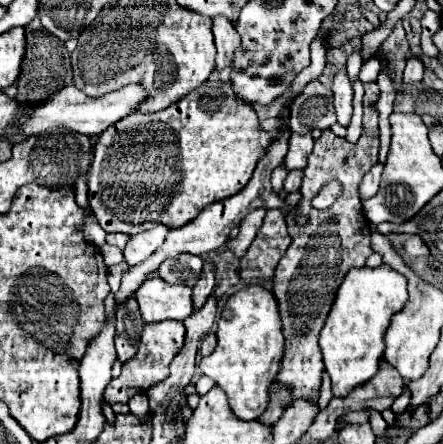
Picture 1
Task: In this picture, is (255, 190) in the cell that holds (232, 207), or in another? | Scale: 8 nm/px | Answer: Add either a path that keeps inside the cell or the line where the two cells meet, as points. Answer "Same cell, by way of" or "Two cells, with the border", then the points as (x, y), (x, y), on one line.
Same cell, by way of (243, 200)

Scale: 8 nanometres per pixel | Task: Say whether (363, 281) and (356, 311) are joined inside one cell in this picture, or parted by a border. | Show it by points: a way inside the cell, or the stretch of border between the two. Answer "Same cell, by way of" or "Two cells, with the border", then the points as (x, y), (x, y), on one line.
Same cell, by way of (358, 305)

